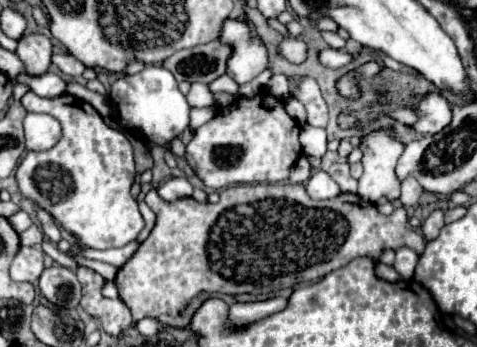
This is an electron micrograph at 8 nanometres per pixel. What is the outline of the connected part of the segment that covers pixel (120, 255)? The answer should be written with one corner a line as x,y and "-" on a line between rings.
132,240
132,242
128,242
126,246
122,246
122,248
110,248
110,250
92,250
92,248
78,248
78,246
72,246
70,254
80,254
80,256
84,256
84,258
102,260
102,262
108,262
108,264
120,268
120,266
136,252
138,246
140,246
138,240

